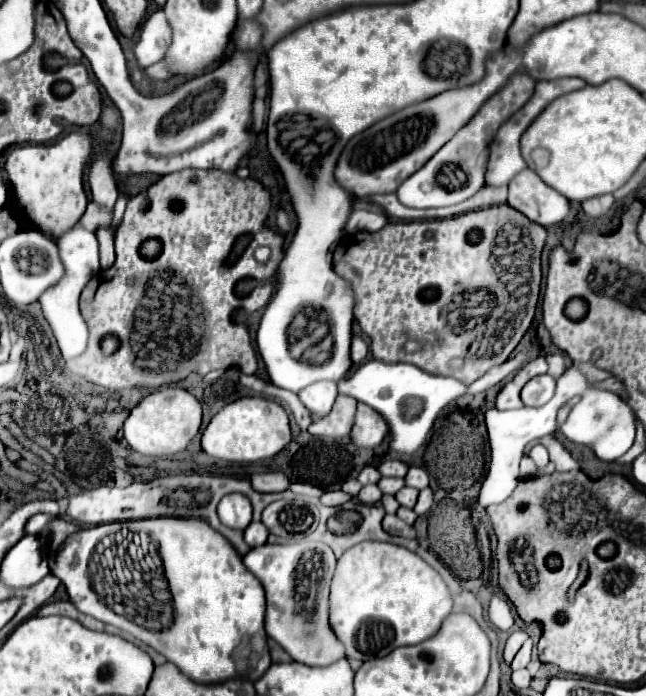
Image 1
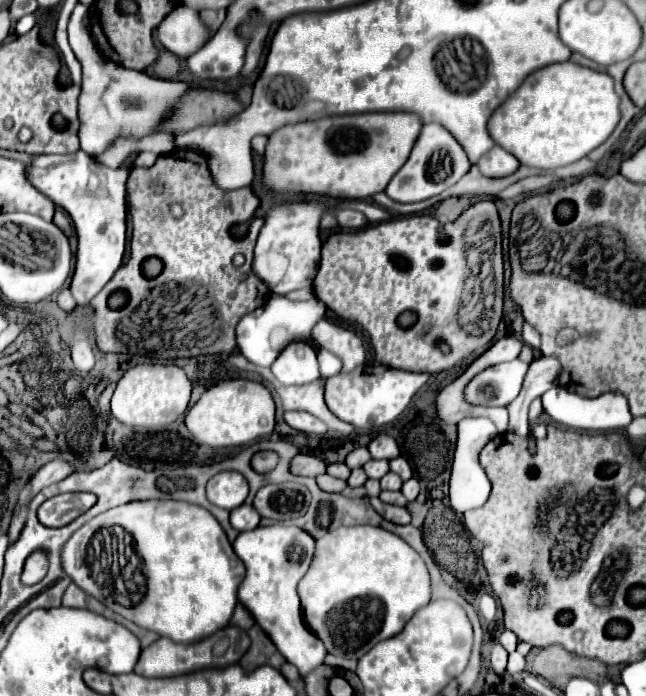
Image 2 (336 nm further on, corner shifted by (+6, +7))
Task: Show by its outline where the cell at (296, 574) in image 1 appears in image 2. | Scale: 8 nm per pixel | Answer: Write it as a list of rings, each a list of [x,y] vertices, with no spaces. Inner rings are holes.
[[[258,526],[238,534],[234,540],[234,552],[246,566],[246,576],[238,586],[238,600],[252,612],[254,620],[270,636],[280,654],[294,664],[302,676],[306,676],[326,658],[322,640],[312,634],[302,620],[302,608],[296,592],[296,584],[312,562],[314,538],[298,526]]]

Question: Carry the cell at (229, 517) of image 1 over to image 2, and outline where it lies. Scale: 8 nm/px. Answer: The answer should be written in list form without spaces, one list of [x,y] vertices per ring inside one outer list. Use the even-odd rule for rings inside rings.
[[[218,472],[206,486],[208,500],[224,510],[238,508],[248,496],[248,482],[240,472]]]

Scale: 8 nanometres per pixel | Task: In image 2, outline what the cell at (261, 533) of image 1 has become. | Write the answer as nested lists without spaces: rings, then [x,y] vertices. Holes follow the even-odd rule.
[[[242,504],[240,508],[232,510],[230,512],[230,524],[238,530],[238,532],[244,532],[244,530],[254,530],[260,522],[260,516],[258,512],[254,510],[254,506],[248,506],[248,504]]]

